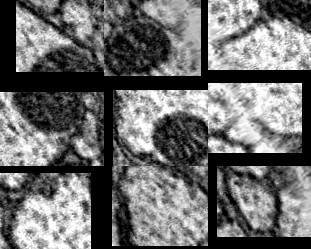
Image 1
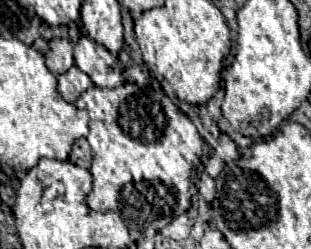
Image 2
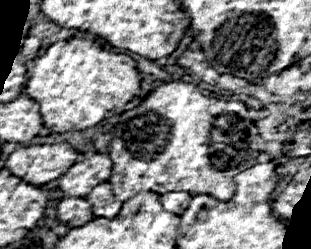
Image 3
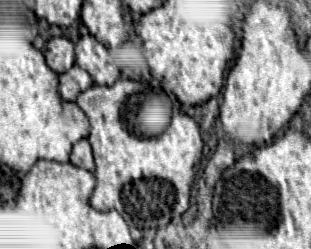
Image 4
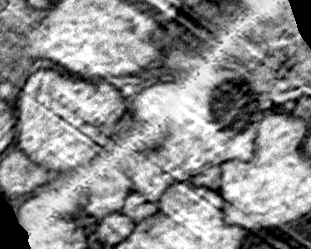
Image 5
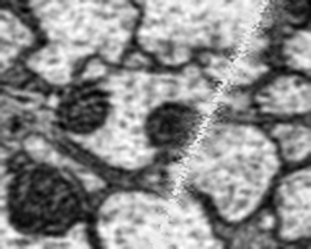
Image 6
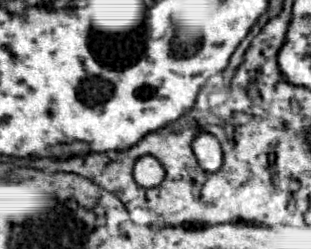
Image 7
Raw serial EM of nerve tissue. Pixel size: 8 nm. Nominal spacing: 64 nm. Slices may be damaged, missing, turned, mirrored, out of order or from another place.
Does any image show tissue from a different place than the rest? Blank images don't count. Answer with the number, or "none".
7

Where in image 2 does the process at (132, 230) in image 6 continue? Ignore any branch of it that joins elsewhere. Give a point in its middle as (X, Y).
(270, 77)

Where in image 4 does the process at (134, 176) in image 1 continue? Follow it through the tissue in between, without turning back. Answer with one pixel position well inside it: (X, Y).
(188, 42)

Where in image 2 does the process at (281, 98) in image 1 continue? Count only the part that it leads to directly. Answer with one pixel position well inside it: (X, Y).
(17, 109)

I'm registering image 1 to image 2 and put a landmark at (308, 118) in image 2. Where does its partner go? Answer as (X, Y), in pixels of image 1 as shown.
(4, 195)

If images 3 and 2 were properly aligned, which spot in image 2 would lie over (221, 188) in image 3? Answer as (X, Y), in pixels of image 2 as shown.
(101, 197)

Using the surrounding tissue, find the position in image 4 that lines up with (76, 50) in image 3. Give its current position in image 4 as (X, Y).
(219, 36)

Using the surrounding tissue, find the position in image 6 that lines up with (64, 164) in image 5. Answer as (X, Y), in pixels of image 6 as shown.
(251, 129)

